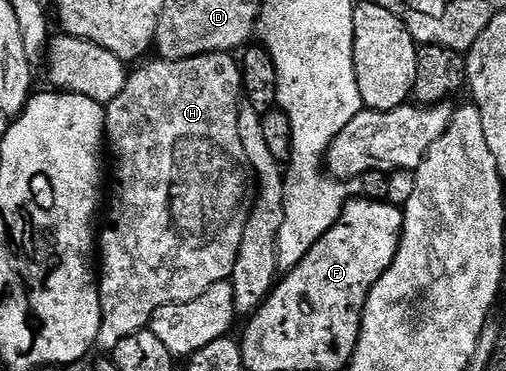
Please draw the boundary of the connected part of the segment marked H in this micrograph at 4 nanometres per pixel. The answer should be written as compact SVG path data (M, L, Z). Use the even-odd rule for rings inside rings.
M231 53L227 54L203 54L202 56L190 56L186 60L166 60L157 57L156 62L145 61L145 66L137 65L135 69L129 73L126 84L122 88L122 92L118 92L118 96L114 101L107 103L106 113L104 115L104 128L106 131L106 146L110 151L110 186L112 182L112 199L107 199L106 214L108 210L108 223L104 226L104 231L98 234L98 281L100 284L100 327L98 328L98 336L95 345L101 346L102 351L111 352L119 342L126 340L126 336L136 334L140 330L145 329L151 323L154 312L158 312L158 308L169 306L170 304L182 304L190 300L198 300L198 296L202 296L202 292L206 292L206 288L214 288L214 284L219 282L227 282L232 277L232 269L238 260L239 245L242 243L243 228L246 226L248 215L246 213L246 199L250 194L250 171L248 164L244 159L241 137L238 136L238 116L239 108L242 103L242 87L240 85L240 63Z

